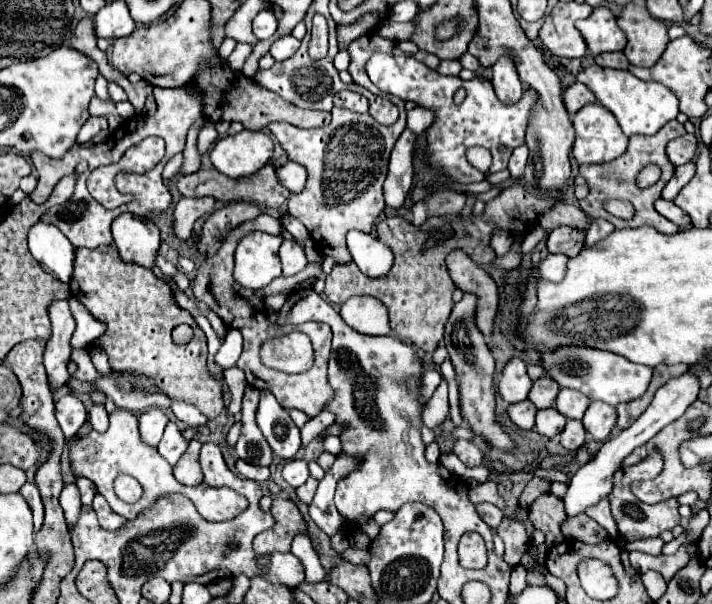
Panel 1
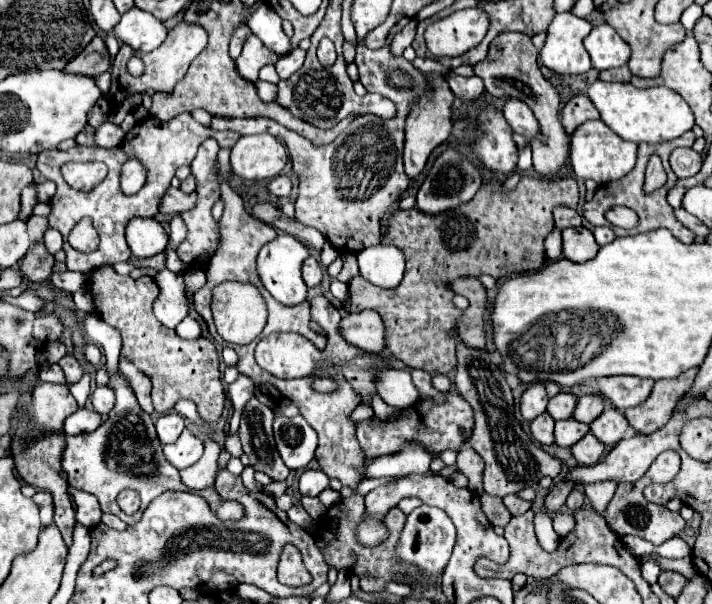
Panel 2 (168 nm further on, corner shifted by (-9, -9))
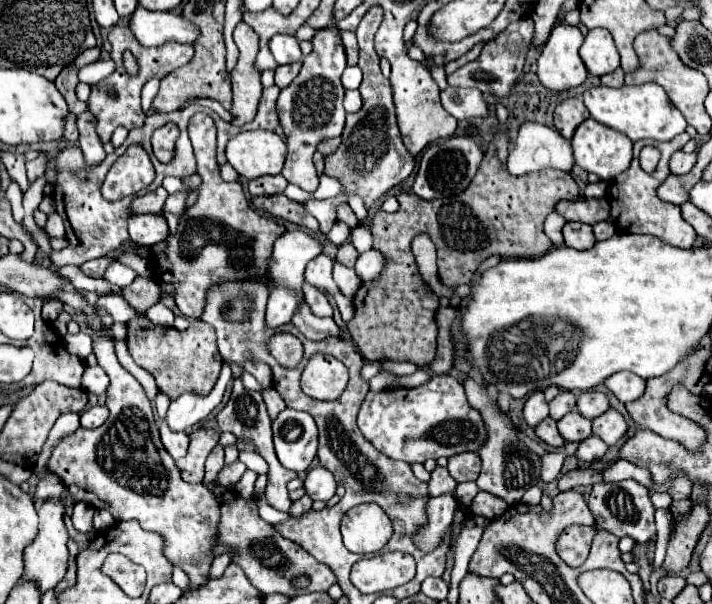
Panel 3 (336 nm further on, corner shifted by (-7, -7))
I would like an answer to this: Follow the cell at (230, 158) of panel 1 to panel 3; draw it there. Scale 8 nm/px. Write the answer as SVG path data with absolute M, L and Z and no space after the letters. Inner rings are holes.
M244 130L228 142L226 158L236 168L236 172L248 180L260 178L264 174L280 174L286 160L286 142L270 130Z

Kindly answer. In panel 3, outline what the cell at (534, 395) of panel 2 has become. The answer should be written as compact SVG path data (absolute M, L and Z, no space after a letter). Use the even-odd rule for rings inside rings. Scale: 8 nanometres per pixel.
M532 392L524 406L524 420L528 422L528 426L536 428L546 416L548 416L548 402L544 400L544 394Z

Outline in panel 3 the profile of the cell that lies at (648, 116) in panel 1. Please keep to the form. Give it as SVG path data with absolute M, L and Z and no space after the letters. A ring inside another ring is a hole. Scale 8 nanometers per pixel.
M658 84L622 86L622 88L598 86L598 88L592 88L592 90L586 90L582 94L582 100L584 100L584 104L590 110L590 116L594 120L626 134L632 142L636 142L640 138L672 140L674 136L682 134L688 126L682 112L670 102L668 94Z

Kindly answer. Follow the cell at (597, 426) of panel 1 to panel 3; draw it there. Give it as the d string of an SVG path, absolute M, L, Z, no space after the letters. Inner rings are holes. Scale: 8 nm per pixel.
M610 408L608 412L592 420L592 432L600 436L608 446L614 446L628 432L628 424L622 414Z

